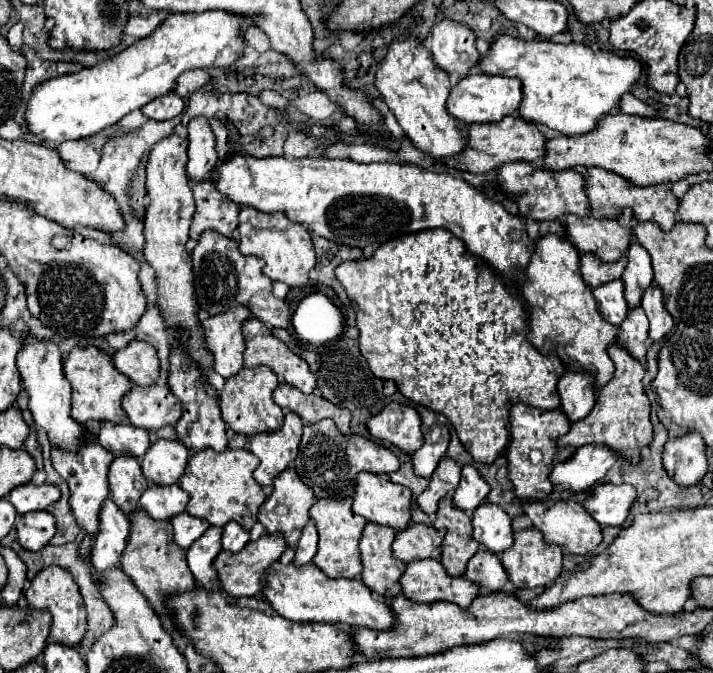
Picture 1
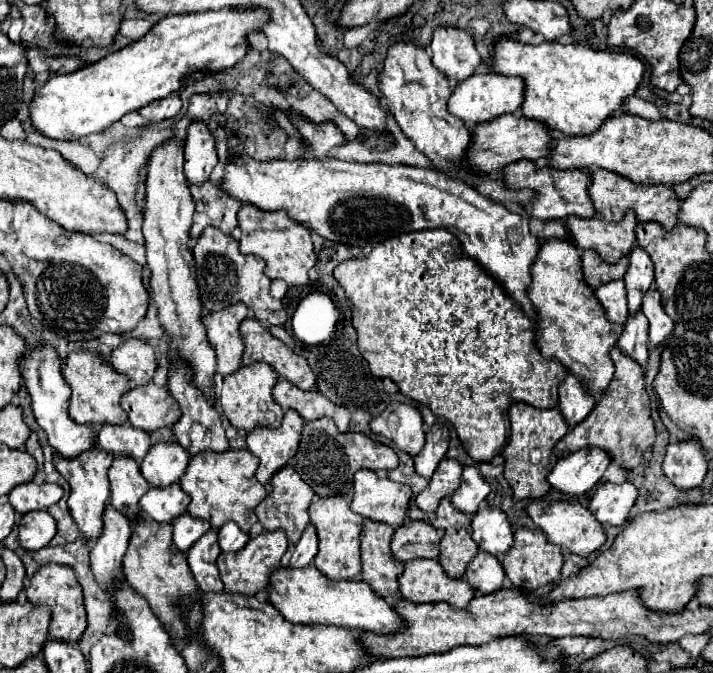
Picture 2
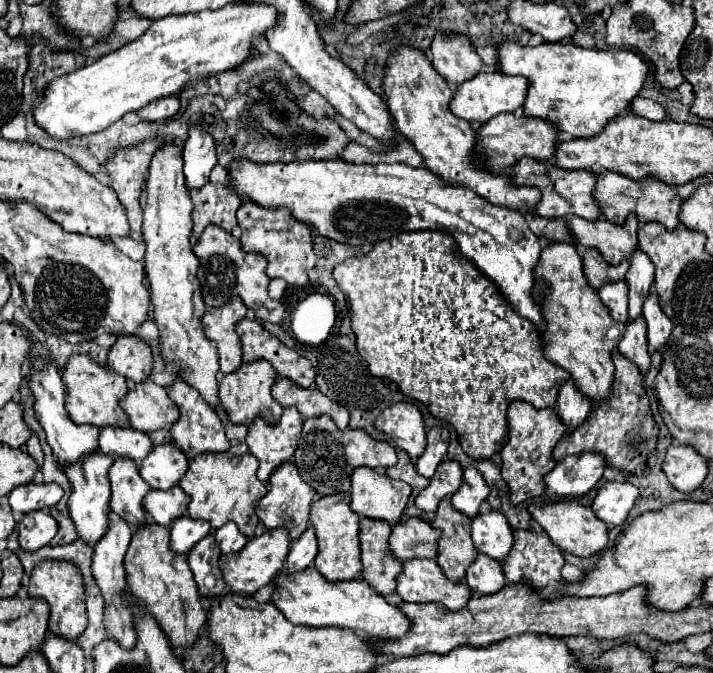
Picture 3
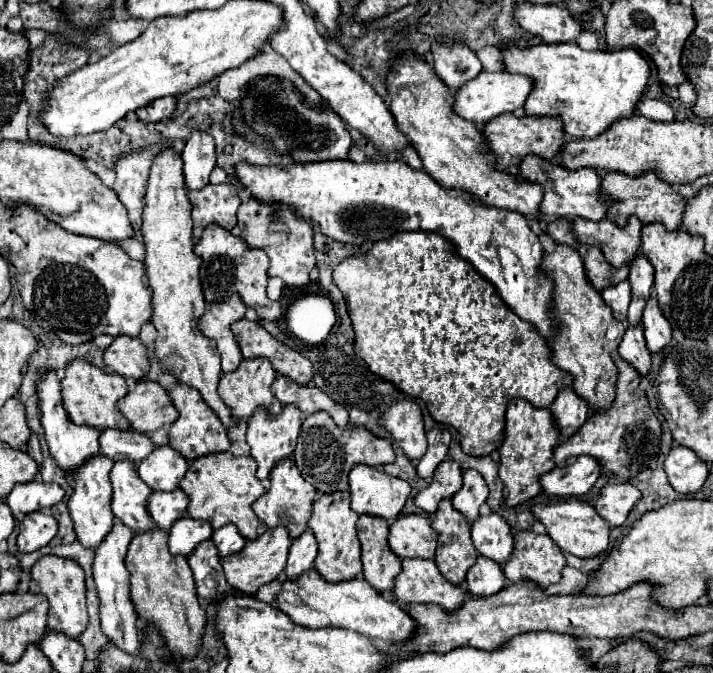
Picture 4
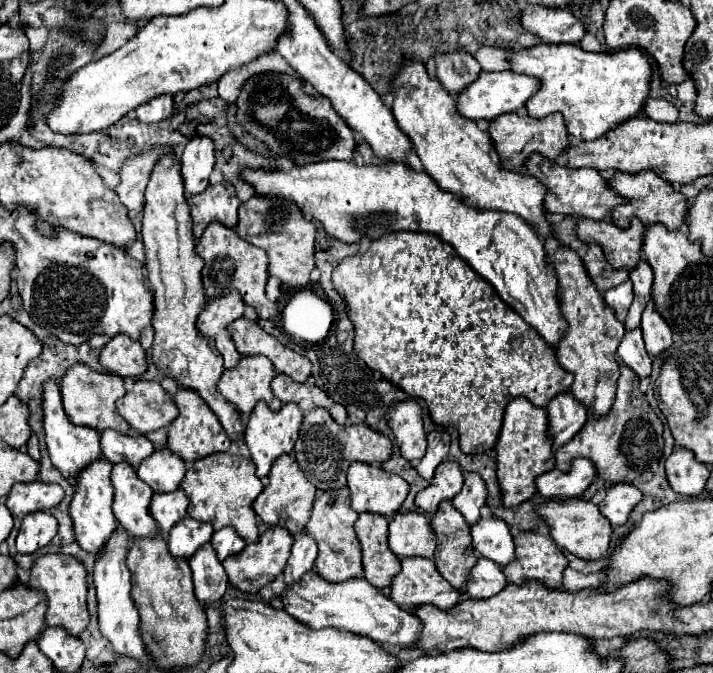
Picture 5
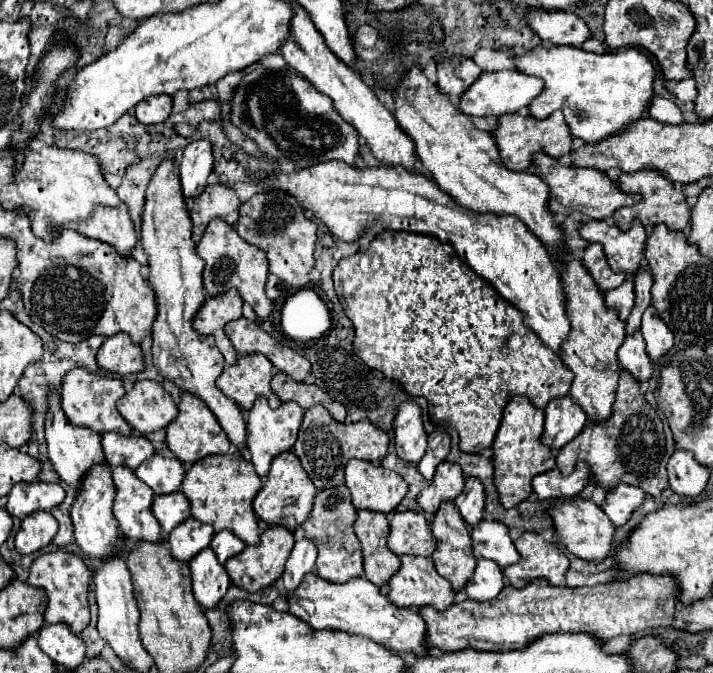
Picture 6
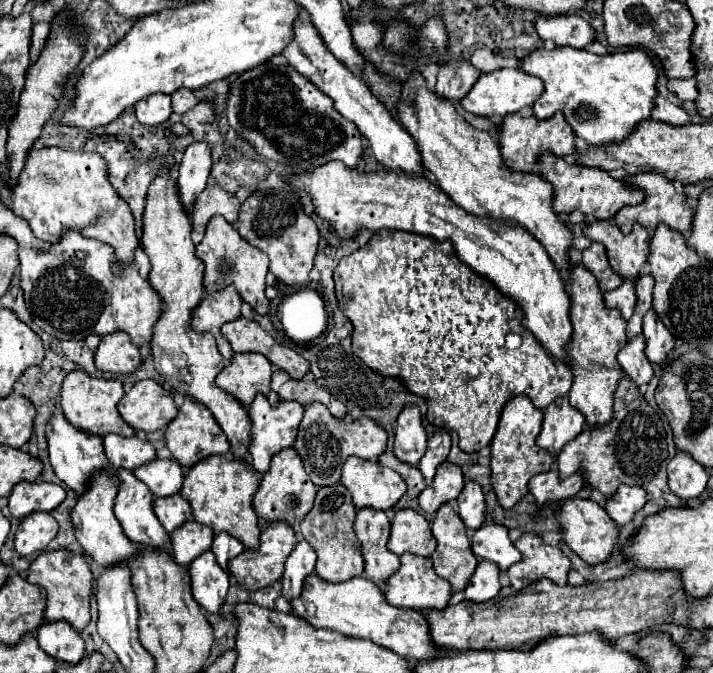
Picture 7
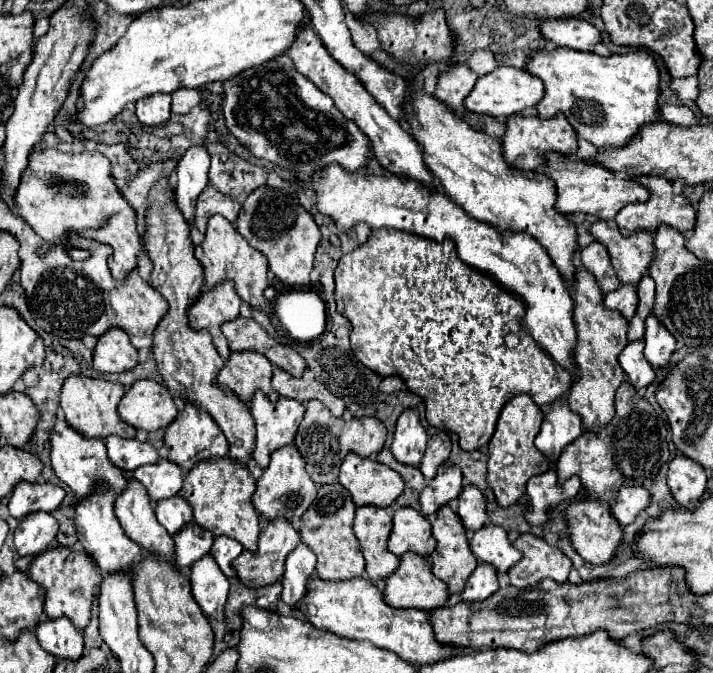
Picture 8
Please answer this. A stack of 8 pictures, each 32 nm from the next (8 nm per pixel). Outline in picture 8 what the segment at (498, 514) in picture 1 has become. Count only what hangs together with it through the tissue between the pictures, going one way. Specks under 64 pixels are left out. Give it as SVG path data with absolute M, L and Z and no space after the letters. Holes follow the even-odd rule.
M488 526L472 536L470 550L478 562L486 562L496 568L496 574L506 574L518 560L520 552L510 544L508 534L500 526Z

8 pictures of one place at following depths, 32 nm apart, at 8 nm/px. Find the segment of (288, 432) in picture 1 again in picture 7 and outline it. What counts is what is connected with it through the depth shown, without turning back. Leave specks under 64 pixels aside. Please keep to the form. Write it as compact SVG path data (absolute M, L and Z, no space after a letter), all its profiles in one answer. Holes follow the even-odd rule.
M256 396L256 400L248 408L250 420L252 420L252 464L258 472L266 472L270 466L270 458L280 452L282 448L288 448L294 444L300 420L304 416L304 406L300 402L290 402L290 400L280 400L276 406L270 406L266 396Z

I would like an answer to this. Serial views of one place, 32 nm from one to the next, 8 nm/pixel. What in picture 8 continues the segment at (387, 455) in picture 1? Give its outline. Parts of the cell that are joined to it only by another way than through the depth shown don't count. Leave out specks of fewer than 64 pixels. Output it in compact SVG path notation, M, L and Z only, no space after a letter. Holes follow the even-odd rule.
M310 400L306 404L306 414L304 414L304 420L300 422L294 444L306 460L306 470L310 478L322 486L322 484L332 484L338 478L340 462L348 452L356 452L358 456L370 458L372 454L380 452L380 448L384 446L384 440L386 440L386 428L384 424L380 424L380 420L370 416L350 418L350 420L336 418L328 412L324 404L320 404L320 400Z

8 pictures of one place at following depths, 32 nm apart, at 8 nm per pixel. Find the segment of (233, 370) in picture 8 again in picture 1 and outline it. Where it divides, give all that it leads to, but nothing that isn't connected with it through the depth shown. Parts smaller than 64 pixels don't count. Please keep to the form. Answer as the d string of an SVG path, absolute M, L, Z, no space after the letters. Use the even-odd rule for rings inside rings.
M242 368L236 376L228 378L224 382L224 390L220 392L220 410L222 410L222 418L228 422L228 426L234 432L252 436L258 432L266 432L266 430L278 430L282 426L284 420L284 412L282 408L272 400L272 392L278 386L278 376L270 370L270 368Z

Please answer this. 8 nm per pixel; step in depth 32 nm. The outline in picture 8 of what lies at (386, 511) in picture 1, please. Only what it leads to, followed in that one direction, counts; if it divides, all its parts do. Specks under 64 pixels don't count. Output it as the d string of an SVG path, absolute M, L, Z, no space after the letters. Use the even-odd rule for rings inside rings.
M354 452L340 464L338 482L352 494L356 506L372 504L386 508L404 490L398 472L372 458L356 456Z

